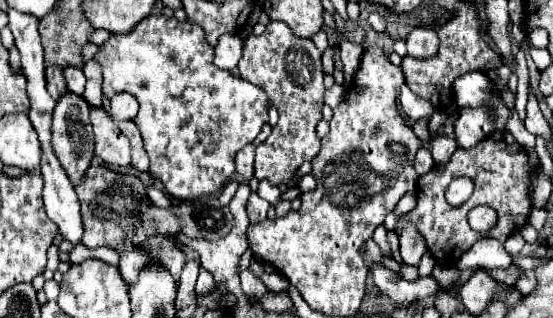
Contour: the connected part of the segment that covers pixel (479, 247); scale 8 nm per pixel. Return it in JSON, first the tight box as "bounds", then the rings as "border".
{"bounds":[456,237,512,269],"border":[[[486,237],[480,239],[466,255],[460,257],[460,263],[456,265],[458,269],[506,269],[512,265],[512,257],[508,251],[504,251],[504,245],[498,239]]]}

